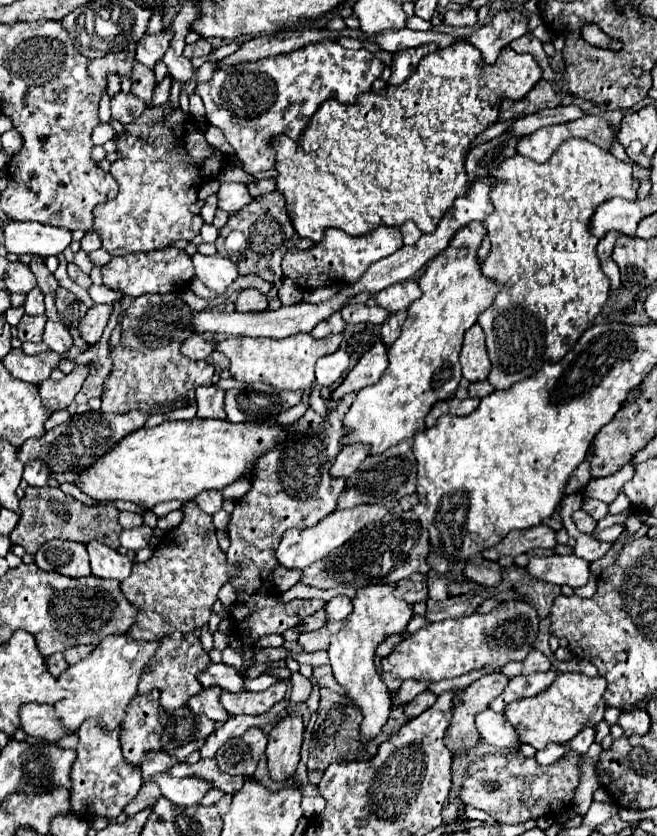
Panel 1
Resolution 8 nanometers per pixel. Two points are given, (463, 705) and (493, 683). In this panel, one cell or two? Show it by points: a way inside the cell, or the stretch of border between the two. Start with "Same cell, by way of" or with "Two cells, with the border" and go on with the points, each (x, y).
Same cell, by way of (479, 699)

